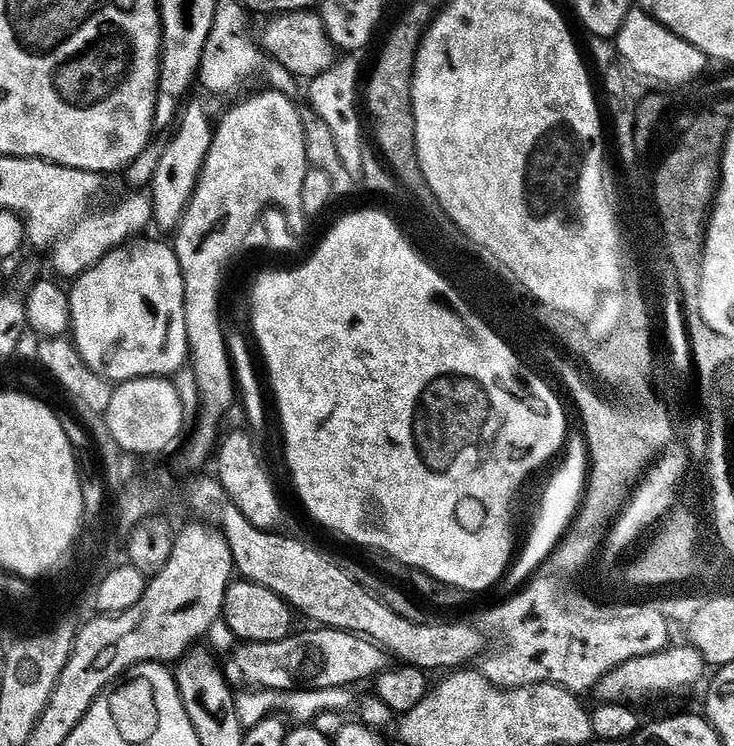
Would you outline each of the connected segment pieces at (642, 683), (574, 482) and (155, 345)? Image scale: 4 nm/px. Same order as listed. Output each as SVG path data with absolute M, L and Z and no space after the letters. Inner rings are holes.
M689 644L683 646L671 645L662 652L654 655L639 656L623 663L612 672L608 672L596 684L594 696L601 703L620 702L628 696L629 701L635 702L640 698L650 698L660 694L672 694L686 689L688 686L696 685L704 676L706 663L703 656L695 647Z
M583 434L569 435L562 459L551 469L551 472L552 477L549 478L548 485L540 496L540 505L536 508L536 517L532 520L528 541L525 544L523 541L514 563L509 567L502 581L503 587L509 588L507 590L509 593L519 592L533 576L543 569L552 549L563 540L564 533L580 511L580 502L584 499L584 490L588 486L588 443Z
M137 238L106 254L90 270L71 281L68 292L72 315L70 336L90 370L109 382L141 380L143 376L172 378L189 363L186 334L186 290L182 266L171 243Z

